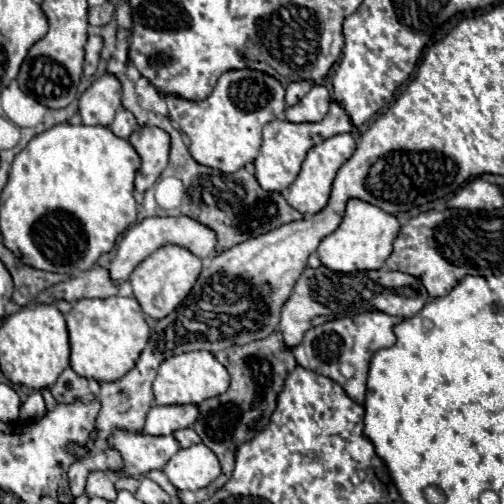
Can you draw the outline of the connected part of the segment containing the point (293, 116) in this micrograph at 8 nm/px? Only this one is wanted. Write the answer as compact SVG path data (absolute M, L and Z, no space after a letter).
M314 86L296 106L286 108L286 118L290 122L320 122L328 112L330 96L326 86Z

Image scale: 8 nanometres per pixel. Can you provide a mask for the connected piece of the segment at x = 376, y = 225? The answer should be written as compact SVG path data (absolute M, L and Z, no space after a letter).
M352 198L346 204L346 214L338 230L320 242L318 258L334 272L352 272L352 266L356 270L380 270L386 258L392 254L392 242L396 240L396 232L400 232L400 222L396 216L368 202Z

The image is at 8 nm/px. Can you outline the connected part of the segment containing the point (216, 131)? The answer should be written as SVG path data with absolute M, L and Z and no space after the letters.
M230 70L222 74L214 92L206 100L188 102L168 96L166 104L174 126L188 138L192 158L202 166L210 166L226 174L254 162L262 142L262 128L276 120L286 108L282 84L256 70Z

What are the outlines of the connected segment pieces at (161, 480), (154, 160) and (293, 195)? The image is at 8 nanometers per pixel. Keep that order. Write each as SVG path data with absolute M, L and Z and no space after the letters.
M158 472L158 474L144 474L144 478L152 478L156 484L160 484L170 496L174 496L176 498L176 488L168 482L168 478L166 478L166 474L164 472Z
M138 128L136 132L132 132L128 142L140 156L140 168L136 172L134 188L136 192L144 194L168 166L170 136L160 128Z
M336 134L336 136L328 138L328 140L324 140L322 144L310 148L310 152L306 154L306 158L302 162L300 174L296 176L296 180L288 188L286 202L292 208L296 208L300 214L316 214L316 212L320 212L328 204L332 182L334 182L334 176L336 176L338 168L354 154L354 150L356 150L356 142L354 142L352 134Z

